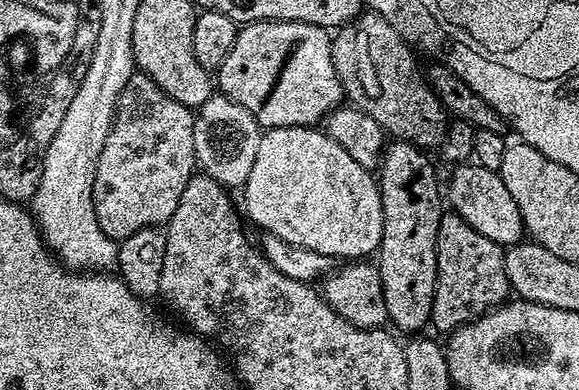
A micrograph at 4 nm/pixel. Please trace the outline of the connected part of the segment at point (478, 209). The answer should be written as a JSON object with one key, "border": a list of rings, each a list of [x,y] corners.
{"border":[[[475,163],[457,164],[451,171],[452,178],[449,179],[448,185],[446,181],[446,201],[447,204],[448,201],[452,204],[449,205],[451,212],[466,219],[466,223],[470,223],[470,227],[474,227],[478,235],[486,235],[486,239],[502,247],[519,245],[525,240],[526,234],[518,203],[514,203],[514,198],[511,197],[506,183],[502,183],[499,173]]]}

